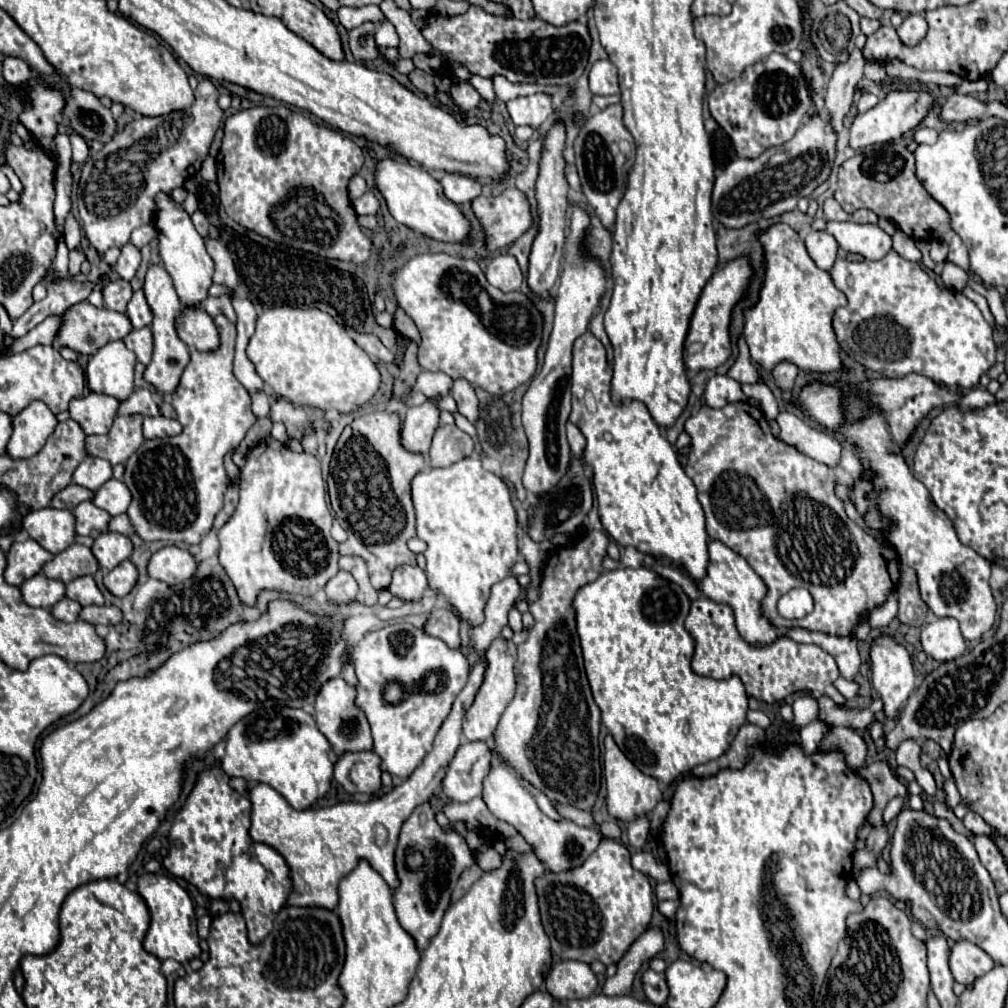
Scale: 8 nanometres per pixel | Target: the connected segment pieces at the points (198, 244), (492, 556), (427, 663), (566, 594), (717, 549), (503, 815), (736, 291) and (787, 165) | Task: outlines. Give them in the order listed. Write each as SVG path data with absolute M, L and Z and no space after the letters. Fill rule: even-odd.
M167 193L155 195L155 227L159 231L159 255L167 269L167 273L173 277L177 295L183 305L199 305L207 297L207 289L213 283L213 259L205 251L205 241L195 231L189 213L171 199Z
M465 457L449 467L431 467L431 469L425 469L421 473L417 473L411 481L411 495L413 495L413 503L415 503L415 516L416 516L416 531L417 537L423 539L427 543L427 551L425 551L425 559L427 559L427 567L425 567L425 573L429 577L429 587L437 589L441 595L445 595L445 599L459 609L461 617L467 619L469 625L479 625L483 623L483 607L489 599L489 591L491 591L491 585L499 583L501 579L505 579L509 575L509 569L511 565L517 561L517 515L515 515L515 509L511 505L511 497L509 497L509 489L507 485L503 483L501 477L485 471L481 467L481 459L479 457Z
M391 623L379 631L367 633L349 653L349 661L355 667L357 673L357 699L355 705L367 715L367 721L371 725L371 733L373 733L373 751L381 757L381 771L387 771L395 777L407 779L415 767L423 761L423 757L431 751L433 747L433 739L441 727L441 723L445 721L445 717L451 711L451 705L455 701L455 697L459 695L459 691L465 687L467 677L469 677L469 661L467 657L461 653L461 649L451 649L447 647L441 639L427 635L423 629L413 627L411 623ZM393 643L403 643L403 653L399 653ZM389 683L399 683L403 697L399 703L391 705L385 701L383 693L387 689Z
M589 531L577 545L557 549L547 561L541 595L529 605L535 625L527 641L517 647L517 691L495 731L497 753L503 761L511 763L519 775L531 781L553 803L569 803L585 811L595 805L601 785L601 711L593 701L583 667L573 597L583 583L595 581L605 571L603 559L607 557L607 545L609 537L603 531ZM527 753L535 753L535 763Z
M717 539L709 541L709 567L707 567L705 577L695 581L695 583L705 597L731 605L731 609L735 613L737 629L747 643L769 645L771 641L775 641L781 635L781 631L771 627L771 623L767 623L767 619L763 619L763 615L761 615L761 599L767 593L767 587L765 587L763 579L749 567L749 563L741 555L733 553L721 541L717 541Z
M505 763L491 767L489 775L483 779L483 801L497 819L513 825L523 835L523 839L533 847L539 861L551 873L561 873L561 871L581 867L587 861L587 857L599 847L599 843L603 839L599 831L581 827L569 819L559 819L559 821L549 819L537 807L533 795L519 785L513 771Z
M737 259L727 263L725 267L719 267L713 277L707 281L705 289L701 291L701 301L697 301L689 333L685 339L683 359L687 371L703 371L703 369L717 369L727 361L731 355L731 343L729 343L729 315L733 305L743 297L747 285L751 279L751 267L747 259Z
M813 113L803 127L783 145L769 147L755 159L733 159L715 179L713 213L725 227L745 227L761 217L769 219L797 207L797 199L809 197L831 175L837 157L837 131L831 129L829 113Z

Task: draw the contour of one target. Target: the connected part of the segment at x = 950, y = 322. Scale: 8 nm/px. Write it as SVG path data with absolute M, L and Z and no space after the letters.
M889 251L883 259L849 261L837 258L831 267L831 279L841 289L849 303L839 307L833 315L833 331L841 349L867 369L873 369L885 377L903 377L919 373L933 379L937 385L973 389L979 377L997 363L995 343L989 323L973 301L955 289L939 289L935 279L921 269L919 263L903 259L899 253Z

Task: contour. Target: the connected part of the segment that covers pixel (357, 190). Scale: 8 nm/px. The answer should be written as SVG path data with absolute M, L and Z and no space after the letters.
M355 175L355 177L349 181L349 199L355 201L355 199L359 199L365 191L367 191L366 181L363 181L359 175Z

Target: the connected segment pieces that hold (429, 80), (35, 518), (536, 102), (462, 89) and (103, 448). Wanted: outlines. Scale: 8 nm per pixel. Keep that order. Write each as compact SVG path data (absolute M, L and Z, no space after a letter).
M413 69L409 73L409 81L419 89L423 91L425 95L433 95L435 93L435 85L433 85L433 77L421 69Z
M37 509L23 517L23 529L49 553L61 553L75 539L75 517L69 509Z
M535 93L511 99L507 101L507 111L515 125L531 125L533 129L537 129L553 113L551 95Z
M454 81L450 91L455 103L464 110L472 110L478 107L481 97L472 85L459 85Z
M141 415L115 417L109 433L105 435L87 435L85 449L87 455L107 459L111 465L125 463L131 453L143 443L141 433Z

